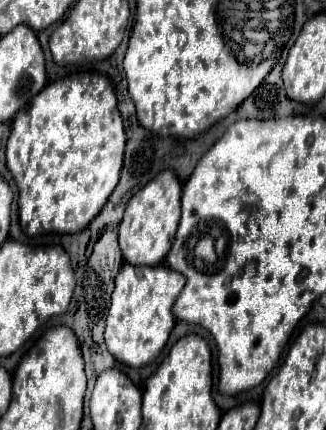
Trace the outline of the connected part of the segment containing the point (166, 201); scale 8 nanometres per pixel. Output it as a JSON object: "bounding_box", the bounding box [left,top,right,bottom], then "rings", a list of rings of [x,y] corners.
{"bounding_box":[118,171,182,267],"rings":[[[162,171],[128,201],[124,219],[118,229],[118,241],[126,263],[138,267],[164,263],[180,221],[180,197],[182,197],[182,183],[176,177],[176,173]]]}

